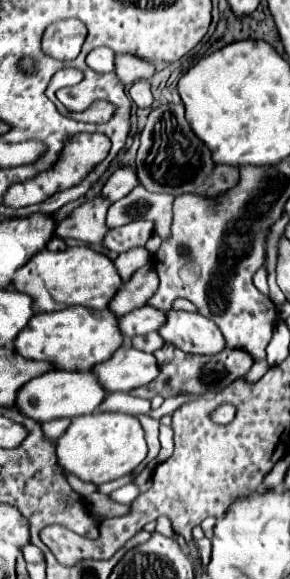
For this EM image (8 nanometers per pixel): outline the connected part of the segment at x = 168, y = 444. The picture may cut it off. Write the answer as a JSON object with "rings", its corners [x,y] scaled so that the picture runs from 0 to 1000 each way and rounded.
{"rings":[[[552,734],[552,750],[548,750],[548,760],[555,767],[555,777],[531,796],[528,807],[538,803],[572,796],[579,793],[600,777],[600,762],[597,762],[597,743],[586,736]]]}

